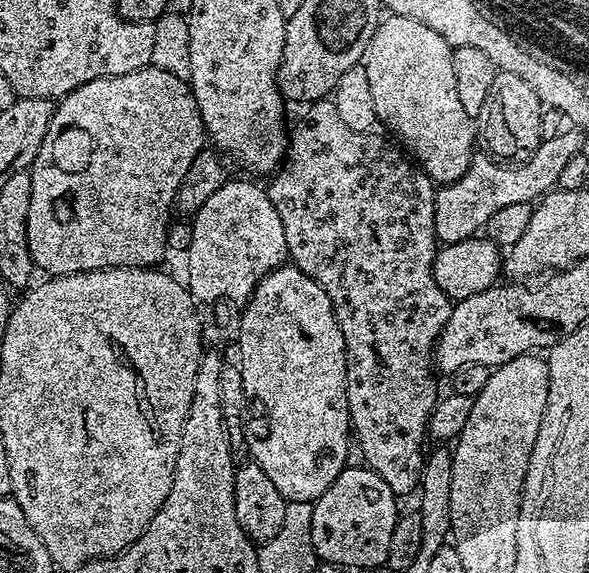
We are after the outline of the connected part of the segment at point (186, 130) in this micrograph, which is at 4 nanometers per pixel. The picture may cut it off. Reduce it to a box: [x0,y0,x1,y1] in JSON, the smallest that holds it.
[28,66,206,276]

